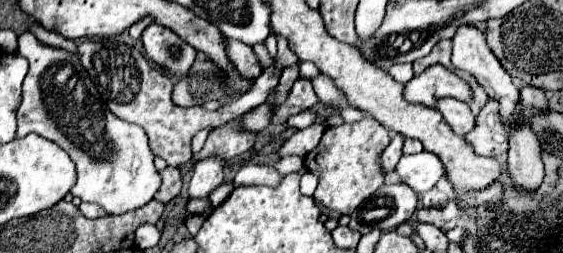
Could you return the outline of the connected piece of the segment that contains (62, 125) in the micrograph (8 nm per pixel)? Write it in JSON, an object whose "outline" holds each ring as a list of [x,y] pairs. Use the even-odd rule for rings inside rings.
{"outline":[[[30,31],[18,37],[18,53],[30,61],[30,71],[22,87],[22,105],[18,109],[16,139],[26,137],[28,133],[38,133],[44,139],[62,147],[72,157],[72,161],[76,163],[76,171],[78,171],[78,183],[72,187],[72,195],[80,197],[82,201],[98,203],[112,215],[122,215],[126,211],[144,207],[148,201],[152,201],[154,193],[160,187],[160,173],[156,171],[155,156],[148,147],[146,131],[110,113],[104,99],[100,97],[94,83],[90,81],[86,69],[82,67],[80,57],[66,49],[42,45]]]}

